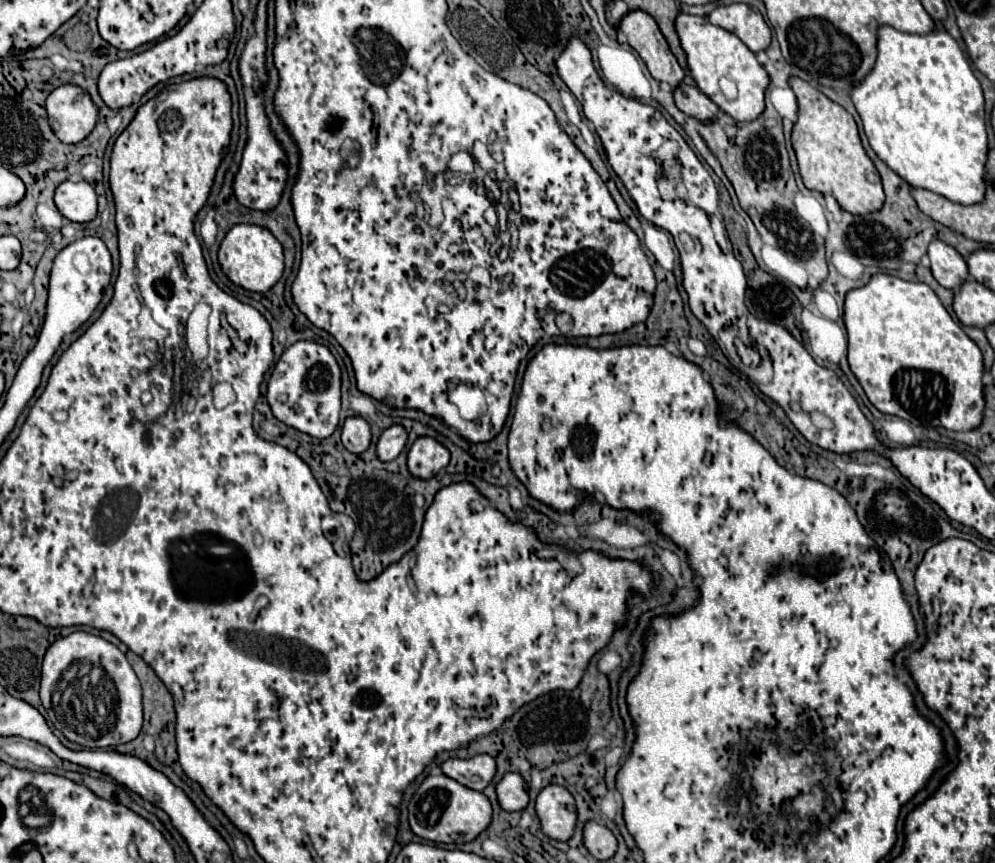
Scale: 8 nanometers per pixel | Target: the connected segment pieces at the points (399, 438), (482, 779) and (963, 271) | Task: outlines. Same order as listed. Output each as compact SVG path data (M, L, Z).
M402 425L388 427L382 433L382 437L378 441L378 447L376 447L378 459L380 461L392 461L392 459L396 459L400 455L400 451L404 449L406 439L408 439L408 433L406 433L406 429Z
M476 755L472 759L448 759L442 765L442 771L444 775L470 789L484 791L496 775L496 761L490 755Z
M932 241L928 247L928 257L932 263L932 275L946 289L956 289L970 279L968 265L964 257L950 245L942 241Z

